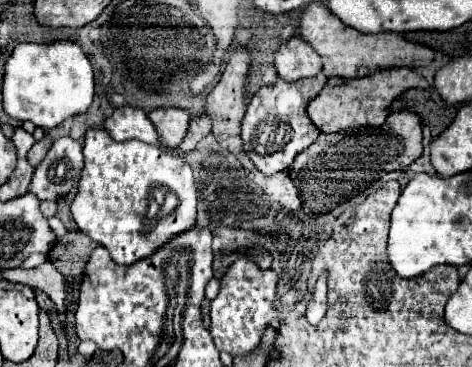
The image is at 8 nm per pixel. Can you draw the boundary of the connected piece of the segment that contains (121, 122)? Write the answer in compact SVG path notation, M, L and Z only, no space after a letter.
M132 106L116 108L114 114L104 122L104 128L118 142L136 138L136 140L142 140L146 144L158 146L162 152L168 152L168 154L174 154L174 156L180 154L178 148L168 148L168 146L162 144L160 134L156 132L156 126L150 122L148 114L140 108L132 108Z

